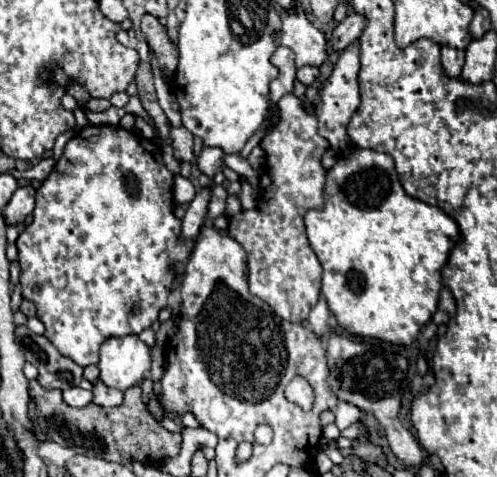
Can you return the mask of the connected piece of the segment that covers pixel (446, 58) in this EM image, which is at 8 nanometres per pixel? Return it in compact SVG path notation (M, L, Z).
M445 45L441 47L441 61L443 61L443 71L447 77L459 77L465 63L465 51Z

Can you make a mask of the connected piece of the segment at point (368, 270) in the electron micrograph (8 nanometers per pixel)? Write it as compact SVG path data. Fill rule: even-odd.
M353 147L347 155L339 157L327 171L323 197L325 207L307 211L305 227L311 249L323 265L321 293L337 323L353 335L375 337L395 345L413 343L437 311L443 287L441 269L449 259L453 241L459 237L455 219L439 207L407 195L393 167L393 159L375 149Z

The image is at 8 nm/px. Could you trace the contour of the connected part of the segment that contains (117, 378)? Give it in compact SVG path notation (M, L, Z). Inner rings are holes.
M111 337L101 345L101 381L107 387L127 391L133 385L139 385L151 369L149 347L137 337Z

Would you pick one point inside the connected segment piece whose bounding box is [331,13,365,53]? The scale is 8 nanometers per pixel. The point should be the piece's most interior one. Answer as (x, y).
(349, 29)

